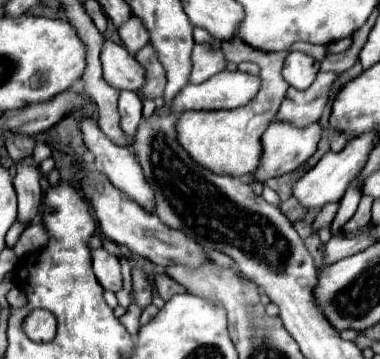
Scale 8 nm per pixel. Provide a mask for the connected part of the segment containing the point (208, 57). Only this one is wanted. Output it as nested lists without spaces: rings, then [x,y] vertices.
[[[195,45],[191,61],[193,61],[193,69],[189,75],[191,83],[203,83],[221,69],[225,69],[225,57],[221,49],[213,49],[209,45]]]

